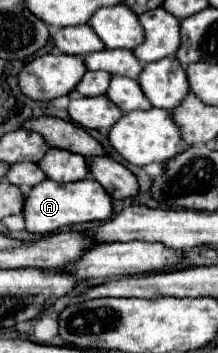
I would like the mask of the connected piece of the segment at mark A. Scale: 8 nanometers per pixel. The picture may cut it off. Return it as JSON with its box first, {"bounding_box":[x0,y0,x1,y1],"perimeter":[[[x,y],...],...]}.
{"bounding_box":[24,179,112,235],"perimeter":[[[84,179],[76,183],[56,183],[56,181],[42,181],[38,183],[32,193],[26,197],[24,205],[24,219],[26,229],[34,235],[50,235],[64,227],[86,223],[86,221],[108,221],[112,215],[112,197],[102,189],[96,179]]]}

